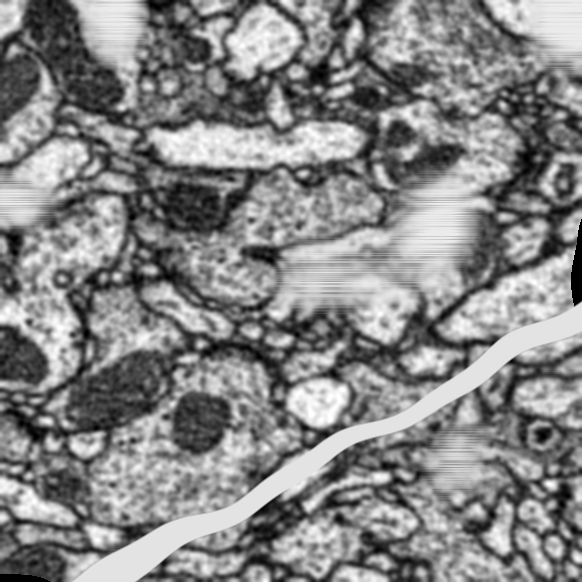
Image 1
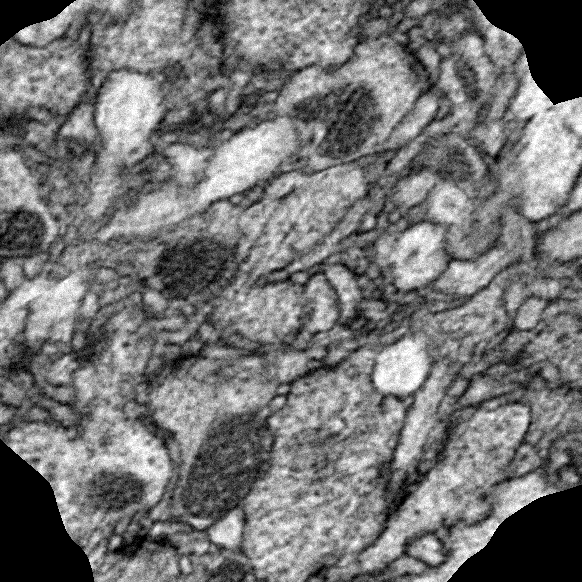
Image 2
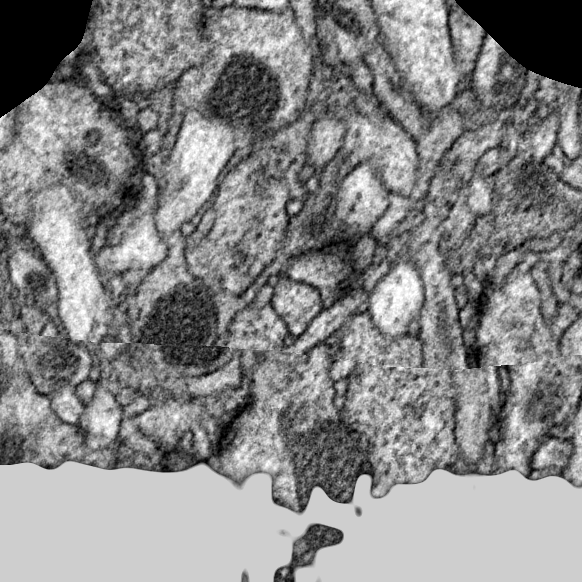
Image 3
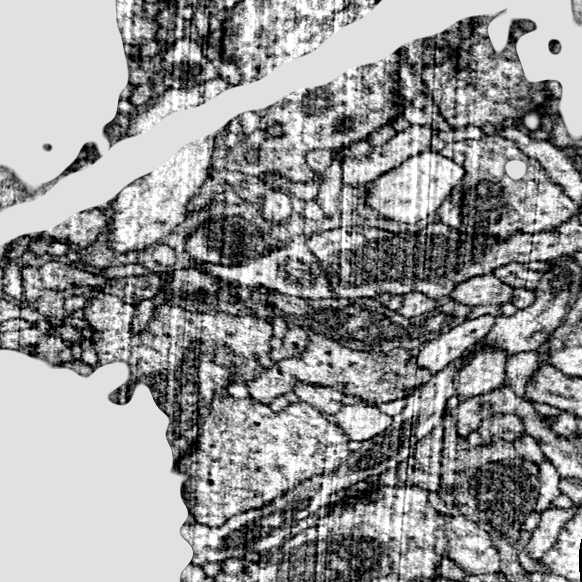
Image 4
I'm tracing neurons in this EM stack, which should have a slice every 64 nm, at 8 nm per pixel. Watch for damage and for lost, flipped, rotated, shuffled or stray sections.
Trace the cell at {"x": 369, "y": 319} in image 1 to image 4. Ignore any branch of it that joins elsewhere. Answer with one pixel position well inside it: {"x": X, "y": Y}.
{"x": 437, "y": 354}

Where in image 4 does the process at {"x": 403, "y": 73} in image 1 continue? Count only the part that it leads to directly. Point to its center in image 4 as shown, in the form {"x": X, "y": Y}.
{"x": 491, "y": 79}

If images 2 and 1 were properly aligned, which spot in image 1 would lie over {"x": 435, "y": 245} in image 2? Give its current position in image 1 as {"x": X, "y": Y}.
{"x": 415, "y": 312}

